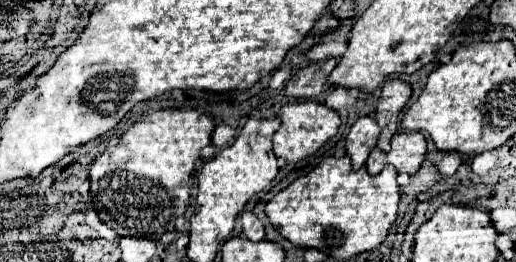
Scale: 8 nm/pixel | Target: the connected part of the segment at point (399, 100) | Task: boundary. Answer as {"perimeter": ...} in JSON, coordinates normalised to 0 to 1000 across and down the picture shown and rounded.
{"perimeter":[[[771,298],[748,305],[748,321],[740,328],[740,359],[729,405],[729,466],[736,481],[733,565],[740,580],[756,573],[756,527],[771,496],[771,435],[795,382],[795,359],[798,359],[798,336]]]}

